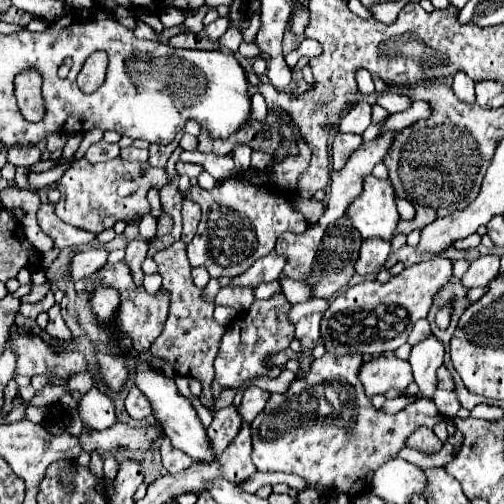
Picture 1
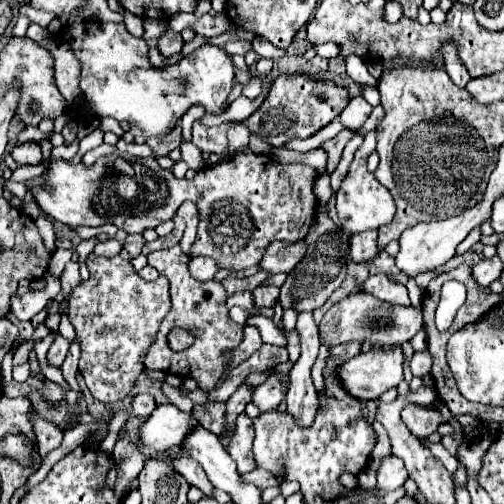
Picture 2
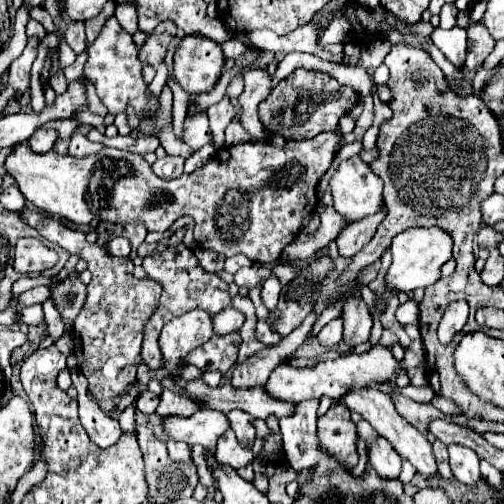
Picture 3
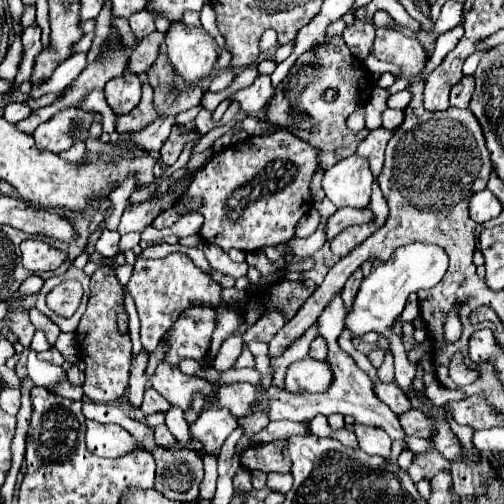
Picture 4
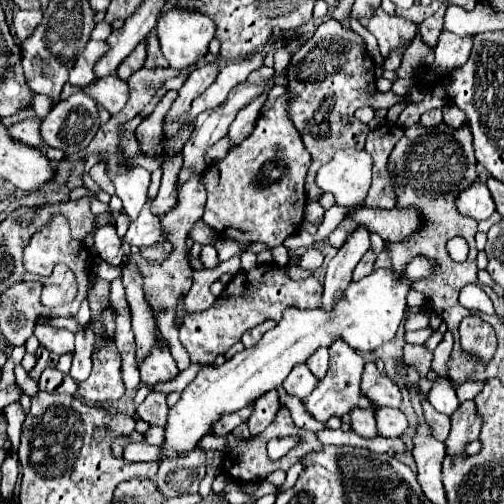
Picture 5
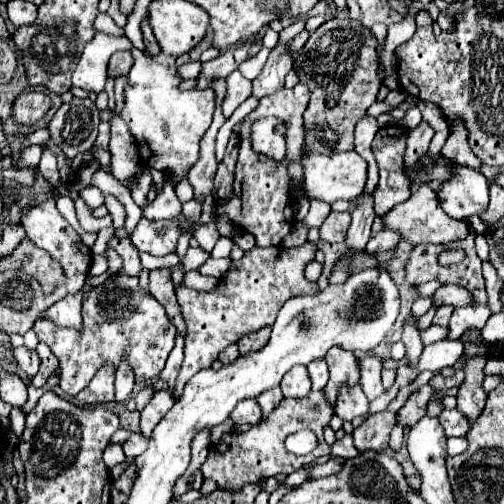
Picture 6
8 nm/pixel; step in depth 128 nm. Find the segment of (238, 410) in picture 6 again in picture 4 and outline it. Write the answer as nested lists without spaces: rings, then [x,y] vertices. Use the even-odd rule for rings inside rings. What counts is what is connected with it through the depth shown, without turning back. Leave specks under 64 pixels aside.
[[[210,408],[190,426],[190,434],[204,444],[204,452],[216,452],[238,426],[238,418],[226,408]]]

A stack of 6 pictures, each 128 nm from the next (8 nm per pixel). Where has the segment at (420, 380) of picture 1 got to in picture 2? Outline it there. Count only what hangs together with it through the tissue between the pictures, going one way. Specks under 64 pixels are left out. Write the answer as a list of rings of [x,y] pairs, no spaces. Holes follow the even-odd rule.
[[[428,350],[416,352],[412,362],[410,362],[410,368],[412,368],[414,376],[426,376],[426,374],[430,374],[430,366],[432,366],[432,356],[428,356]]]

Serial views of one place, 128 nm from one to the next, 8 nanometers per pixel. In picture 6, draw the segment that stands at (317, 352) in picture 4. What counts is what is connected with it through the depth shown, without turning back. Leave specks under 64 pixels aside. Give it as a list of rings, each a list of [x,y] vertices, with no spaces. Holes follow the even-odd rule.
[[[316,360],[312,364],[308,364],[308,372],[310,372],[310,380],[312,380],[312,390],[322,390],[328,382],[328,366],[324,360]]]

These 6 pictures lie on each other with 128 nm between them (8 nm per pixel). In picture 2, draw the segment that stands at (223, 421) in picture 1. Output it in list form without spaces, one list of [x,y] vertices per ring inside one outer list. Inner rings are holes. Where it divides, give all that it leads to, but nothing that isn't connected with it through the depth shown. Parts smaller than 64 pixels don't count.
[[[242,384],[242,386],[238,386],[238,390],[228,398],[228,402],[226,402],[226,420],[228,420],[228,424],[230,424],[232,428],[234,428],[236,416],[238,416],[240,412],[244,412],[244,408],[246,408],[248,402],[252,402],[252,392],[254,392],[254,386]]]

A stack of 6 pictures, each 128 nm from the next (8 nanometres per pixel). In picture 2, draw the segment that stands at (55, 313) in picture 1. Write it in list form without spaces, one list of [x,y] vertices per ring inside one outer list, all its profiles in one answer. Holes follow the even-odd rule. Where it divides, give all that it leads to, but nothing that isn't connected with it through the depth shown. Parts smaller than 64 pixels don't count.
[[[52,332],[52,334],[56,336],[56,340],[54,340],[54,344],[50,346],[50,350],[48,350],[48,354],[46,354],[46,360],[48,360],[48,364],[52,364],[52,366],[56,366],[56,368],[62,368],[62,362],[64,362],[64,358],[66,358],[66,354],[68,354],[70,344],[68,344],[68,340],[66,340],[60,332]]]

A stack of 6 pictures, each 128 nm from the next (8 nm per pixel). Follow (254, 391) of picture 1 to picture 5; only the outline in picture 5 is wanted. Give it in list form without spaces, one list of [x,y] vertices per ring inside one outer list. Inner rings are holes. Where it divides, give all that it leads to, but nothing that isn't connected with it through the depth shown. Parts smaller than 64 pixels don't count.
[[[298,364],[298,366],[288,374],[288,378],[284,380],[282,388],[286,390],[286,394],[304,400],[304,396],[308,396],[308,394],[316,388],[316,384],[318,384],[318,380],[316,380],[316,376],[308,370],[308,366],[306,366],[306,364]]]

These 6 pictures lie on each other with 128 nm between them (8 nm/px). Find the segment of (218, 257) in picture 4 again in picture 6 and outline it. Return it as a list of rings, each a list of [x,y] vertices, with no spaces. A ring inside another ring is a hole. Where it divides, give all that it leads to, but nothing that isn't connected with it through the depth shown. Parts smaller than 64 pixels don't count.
[[[188,248],[186,256],[182,258],[182,270],[190,272],[190,270],[198,270],[204,262],[208,260],[208,254],[200,248]]]

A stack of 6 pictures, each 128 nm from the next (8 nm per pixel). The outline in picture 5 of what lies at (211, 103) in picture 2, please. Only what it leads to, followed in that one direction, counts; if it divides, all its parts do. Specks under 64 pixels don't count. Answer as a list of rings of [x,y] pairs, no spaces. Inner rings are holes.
[[[170,8],[170,10],[162,12],[158,18],[158,24],[156,24],[162,54],[170,62],[170,66],[176,70],[196,64],[208,52],[208,44],[214,38],[214,30],[216,28],[214,28],[214,22],[210,16],[204,16],[198,10],[184,10],[184,8]]]

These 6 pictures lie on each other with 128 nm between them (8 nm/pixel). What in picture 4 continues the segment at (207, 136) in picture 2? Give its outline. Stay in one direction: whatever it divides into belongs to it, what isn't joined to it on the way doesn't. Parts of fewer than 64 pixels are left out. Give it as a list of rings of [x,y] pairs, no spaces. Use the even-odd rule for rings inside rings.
[[[174,126],[174,128],[172,128],[172,134],[170,134],[170,138],[168,138],[168,142],[166,142],[164,148],[160,150],[160,154],[162,154],[162,166],[164,166],[164,168],[172,166],[172,164],[178,160],[178,156],[180,156],[180,152],[182,152],[184,144],[186,144],[188,140],[194,140],[194,138],[200,138],[198,132],[180,134],[178,126]]]

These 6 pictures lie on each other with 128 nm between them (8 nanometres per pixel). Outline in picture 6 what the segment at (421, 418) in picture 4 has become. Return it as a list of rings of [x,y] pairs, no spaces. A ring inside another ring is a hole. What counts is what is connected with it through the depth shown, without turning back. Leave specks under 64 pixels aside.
[[[390,410],[376,412],[376,414],[368,416],[362,426],[354,428],[354,432],[352,432],[354,446],[360,452],[362,450],[382,452],[382,450],[388,448],[392,428],[394,428],[394,414]]]

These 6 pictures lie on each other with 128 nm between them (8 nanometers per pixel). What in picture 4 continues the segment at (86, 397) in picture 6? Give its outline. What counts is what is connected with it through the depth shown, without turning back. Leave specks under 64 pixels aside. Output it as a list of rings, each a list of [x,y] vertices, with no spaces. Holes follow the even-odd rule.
[[[98,268],[90,278],[88,308],[76,330],[76,338],[80,338],[80,360],[86,364],[84,396],[88,396],[92,402],[116,402],[128,388],[132,344],[130,336],[122,336],[116,326],[116,314],[124,310],[122,300],[122,286],[118,284],[114,272],[110,268]]]

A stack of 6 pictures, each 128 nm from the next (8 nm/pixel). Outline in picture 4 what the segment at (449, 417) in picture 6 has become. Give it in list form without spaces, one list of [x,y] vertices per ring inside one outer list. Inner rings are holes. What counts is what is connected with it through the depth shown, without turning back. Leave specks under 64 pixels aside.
[[[418,242],[418,244],[408,244],[408,246],[404,246],[404,248],[398,248],[398,250],[394,252],[394,256],[392,256],[388,262],[376,266],[376,270],[372,270],[370,276],[366,276],[366,278],[362,280],[362,284],[360,284],[356,296],[354,296],[352,308],[350,308],[350,312],[346,314],[344,324],[346,324],[346,328],[350,330],[352,338],[362,338],[366,332],[378,332],[378,334],[382,334],[382,336],[390,342],[390,352],[392,352],[394,358],[396,358],[396,360],[394,360],[394,368],[396,368],[394,380],[396,380],[396,384],[398,384],[398,386],[402,388],[402,392],[408,396],[408,400],[412,402],[412,408],[420,410],[424,416],[428,416],[428,418],[432,420],[432,430],[434,430],[432,440],[434,440],[434,446],[442,452],[442,456],[444,456],[448,462],[450,462],[450,460],[454,462],[454,460],[460,458],[460,448],[462,448],[462,446],[460,446],[460,440],[458,440],[456,434],[450,430],[448,422],[442,420],[442,418],[438,418],[438,414],[432,410],[432,406],[430,406],[430,404],[424,404],[424,402],[420,400],[420,396],[414,392],[412,380],[414,380],[414,376],[416,376],[416,364],[410,362],[408,352],[406,352],[404,346],[402,346],[400,336],[392,332],[394,320],[402,314],[404,306],[408,304],[408,296],[414,294],[414,292],[418,292],[418,290],[436,286],[436,284],[442,280],[446,268],[448,268],[448,254],[446,254],[440,246],[434,246],[434,244],[420,244],[420,242]]]

